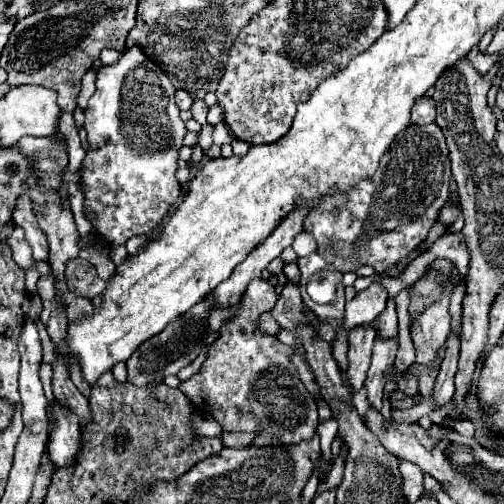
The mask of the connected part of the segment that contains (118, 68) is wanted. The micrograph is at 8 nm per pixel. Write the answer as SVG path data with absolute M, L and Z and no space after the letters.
M135 45L135 47L129 47L129 49L119 57L119 61L113 63L113 65L101 65L95 83L97 83L97 91L95 91L93 97L89 99L89 107L85 109L85 125L83 125L83 129L87 131L87 141L89 141L89 145L91 145L91 151L85 153L85 159L83 159L83 167L85 167L85 173L83 173L83 183L85 183L85 203L83 203L83 209L85 209L85 215L91 219L91 223L95 225L95 229L97 229L101 235L105 235L105 239L107 239L109 243L119 245L119 243L125 243L125 241L127 241L129 237L133 237L133 235L151 235L153 229L165 219L165 215L169 213L171 205L177 201L177 197L179 197L179 193L181 193L181 185L179 185L179 181L177 181L177 177L175 177L175 171L177 171L177 157L179 157L177 151L179 151L179 147L183 145L183 137L185 137L187 129L185 129L183 119L179 117L179 107L177 107L175 99L173 99L175 87L173 87L171 79L161 71L161 67L159 67L153 59L149 59L147 55L143 55L143 49L141 49L141 47L137 47L137 45Z

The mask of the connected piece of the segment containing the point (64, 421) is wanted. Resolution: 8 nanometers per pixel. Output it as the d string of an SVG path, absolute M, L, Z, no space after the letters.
M55 403L53 407L53 431L49 433L49 447L47 453L55 467L75 467L75 455L83 451L83 437L79 435L81 425L75 413L65 411Z

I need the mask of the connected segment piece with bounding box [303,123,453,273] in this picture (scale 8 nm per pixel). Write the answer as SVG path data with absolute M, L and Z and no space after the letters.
M409 125L391 143L371 179L355 183L347 195L323 199L315 211L309 211L303 227L315 237L317 253L341 273L357 271L367 263L383 273L427 237L439 209L447 203L451 175L451 159L439 125Z

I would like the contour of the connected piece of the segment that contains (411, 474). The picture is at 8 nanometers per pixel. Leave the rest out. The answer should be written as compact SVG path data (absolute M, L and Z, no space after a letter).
M403 461L399 465L399 471L403 475L403 499L407 499L407 503L415 503L423 493L421 469L415 463Z

